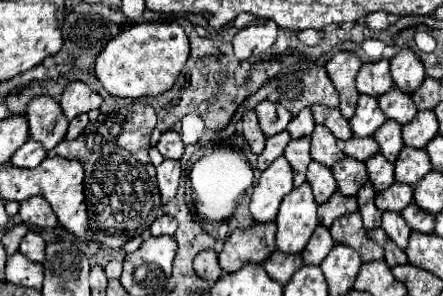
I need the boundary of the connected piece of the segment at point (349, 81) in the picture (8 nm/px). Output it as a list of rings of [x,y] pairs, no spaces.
[[[350,51],[334,53],[334,57],[326,63],[328,77],[332,79],[334,87],[340,93],[340,111],[346,119],[350,119],[354,115],[354,109],[356,109],[356,103],[360,97],[356,83],[354,83],[360,65],[362,65],[360,57]]]

